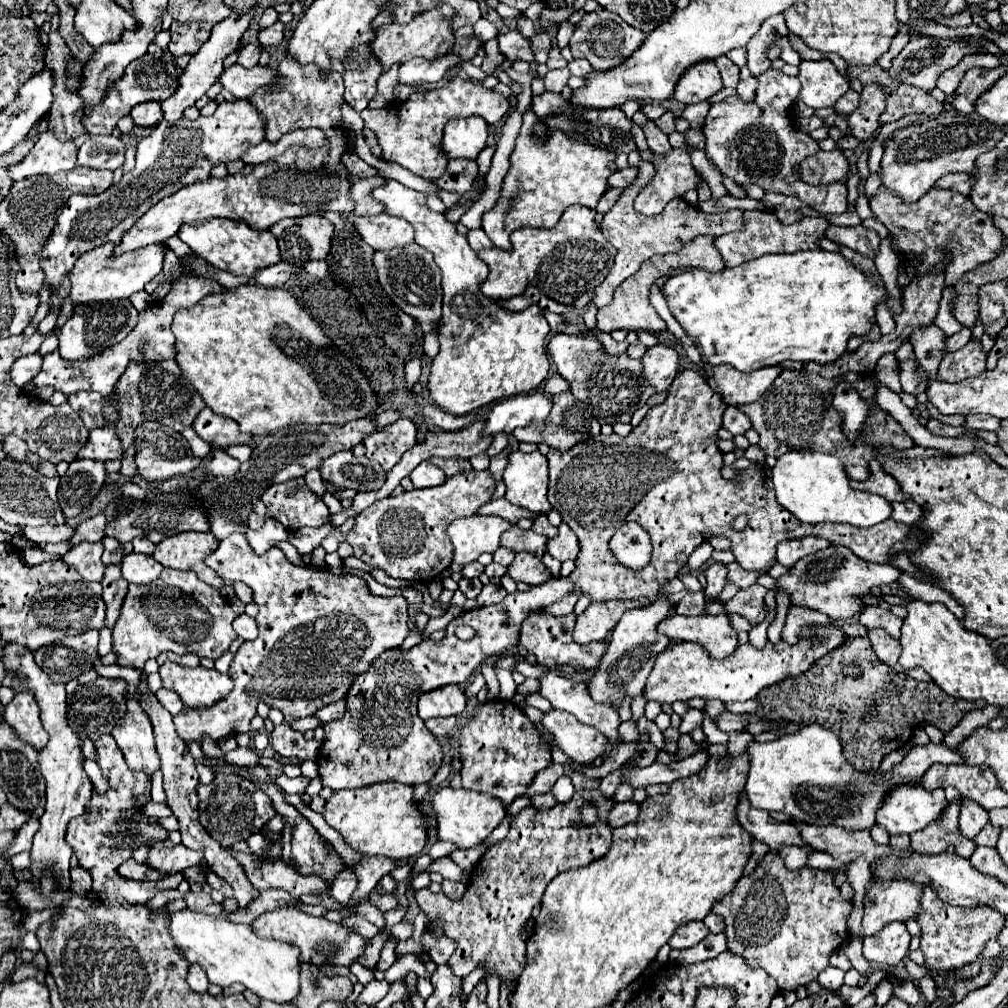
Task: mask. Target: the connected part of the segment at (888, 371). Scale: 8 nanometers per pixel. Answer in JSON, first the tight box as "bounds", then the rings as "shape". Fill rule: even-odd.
{"bounds":[875,353,902,393],"shape":[[[888,353],[883,355],[877,362],[875,373],[876,378],[884,383],[889,389],[895,393],[902,391],[901,383],[899,380],[899,374],[897,373],[898,360],[894,353]]]}

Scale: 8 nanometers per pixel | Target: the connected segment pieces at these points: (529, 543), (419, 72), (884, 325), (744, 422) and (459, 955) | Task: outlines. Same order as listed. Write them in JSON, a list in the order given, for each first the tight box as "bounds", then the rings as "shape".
[{"bounds":[501,525,561,577],"shape":[[[513,525],[509,531],[505,531],[501,535],[501,547],[513,547],[517,551],[531,551],[531,553],[535,553],[537,557],[543,559],[543,563],[549,567],[549,571],[557,577],[559,569],[561,569],[561,563],[547,553],[545,545],[547,545],[547,537],[545,535],[539,535],[539,533],[531,531],[531,529],[523,531],[517,525]]]},{"bounds":[399,51,461,85],"shape":[[[453,51],[447,53],[445,57],[439,57],[437,61],[425,61],[425,59],[407,61],[399,69],[399,83],[401,85],[411,85],[411,83],[419,83],[419,81],[437,83],[447,73],[447,69],[455,67],[459,61],[461,61],[461,57],[457,57]]]},{"bounds":[876,302,895,335],"shape":[[[885,302],[879,303],[879,305],[877,305],[876,319],[882,335],[890,333],[895,327],[894,319]]]},{"bounds":[723,405,751,435],"shape":[[[729,405],[723,413],[723,427],[731,433],[731,435],[743,435],[749,427],[751,427],[751,421],[745,413],[741,413],[737,407]]]},{"bounds":[415,791,615,993],"shape":[[[597,791],[591,803],[597,805],[597,811],[603,813],[603,817],[595,821],[595,827],[583,829],[577,827],[581,809],[573,805],[573,801],[567,805],[559,803],[551,809],[527,807],[517,813],[511,821],[507,839],[485,851],[475,871],[471,873],[465,895],[459,901],[451,901],[441,891],[417,891],[415,899],[419,909],[427,915],[429,921],[441,921],[443,935],[457,943],[457,949],[447,961],[453,975],[467,977],[473,969],[485,967],[487,973],[495,973],[499,979],[509,977],[511,981],[507,989],[509,993],[515,991],[517,979],[525,969],[525,939],[521,933],[531,917],[533,907],[541,903],[547,885],[559,873],[585,867],[593,859],[603,857],[605,851],[609,851],[613,829],[609,829],[607,825],[607,815],[613,809],[615,801],[605,799]]]}]

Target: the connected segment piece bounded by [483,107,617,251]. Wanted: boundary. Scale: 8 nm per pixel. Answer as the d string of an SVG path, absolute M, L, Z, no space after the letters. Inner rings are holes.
M525 109L523 127L517 137L515 151L511 155L511 169L505 177L501 199L491 211L483 215L483 231L495 243L495 247L501 247L505 251L509 249L509 235L523 225L555 227L569 205L583 205L595 209L603 193L609 189L609 175L617 171L615 153L597 149L589 143L573 141L563 131L553 131L549 145L537 145L537 141L529 137L529 129L533 129L535 123L537 115L533 113L533 109ZM509 193L517 193L517 197L513 197L513 209L509 209L509 213L505 215L503 227L503 207L505 197L509 197Z

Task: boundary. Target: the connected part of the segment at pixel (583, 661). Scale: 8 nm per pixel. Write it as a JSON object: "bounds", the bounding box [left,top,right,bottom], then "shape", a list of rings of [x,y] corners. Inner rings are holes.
{"bounds":[519,611,607,669],"shape":[[[545,611],[532,612],[521,625],[521,635],[519,635],[519,643],[537,657],[537,663],[553,669],[555,665],[583,665],[585,669],[595,669],[601,663],[601,657],[607,651],[607,643],[599,641],[599,643],[589,643],[589,645],[579,645],[573,639],[573,625],[575,625],[575,615],[563,615],[554,617]]]}

